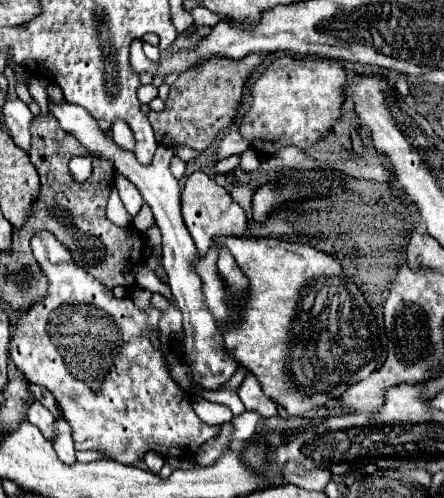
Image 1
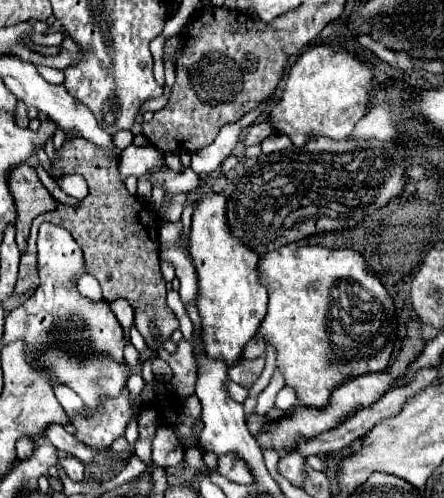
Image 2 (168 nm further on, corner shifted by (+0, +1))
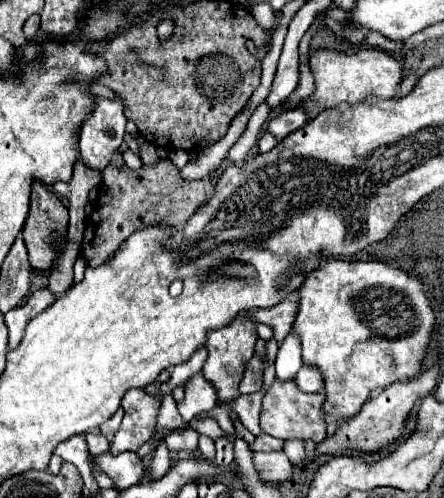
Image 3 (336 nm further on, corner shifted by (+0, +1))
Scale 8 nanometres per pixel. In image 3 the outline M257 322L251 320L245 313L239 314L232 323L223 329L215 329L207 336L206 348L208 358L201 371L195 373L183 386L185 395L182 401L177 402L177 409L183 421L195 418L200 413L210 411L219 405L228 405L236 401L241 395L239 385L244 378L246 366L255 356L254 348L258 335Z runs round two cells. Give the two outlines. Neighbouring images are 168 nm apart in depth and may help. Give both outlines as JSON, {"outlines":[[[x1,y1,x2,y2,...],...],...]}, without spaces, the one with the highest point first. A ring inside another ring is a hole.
{"outlines":[[[243,313,237,315,230,325,223,329,215,329,207,336,205,347,208,350,208,358,201,373,217,391,219,405,228,405,236,401,241,395,241,391,239,391,240,382,244,378,246,366,252,360,252,356,255,356,255,343,259,337,256,333,256,325,257,322]],[[201,371,192,375,183,388,184,399,177,402,177,409,183,421,190,422,200,413,210,411,219,404,217,391,206,381]]]}

